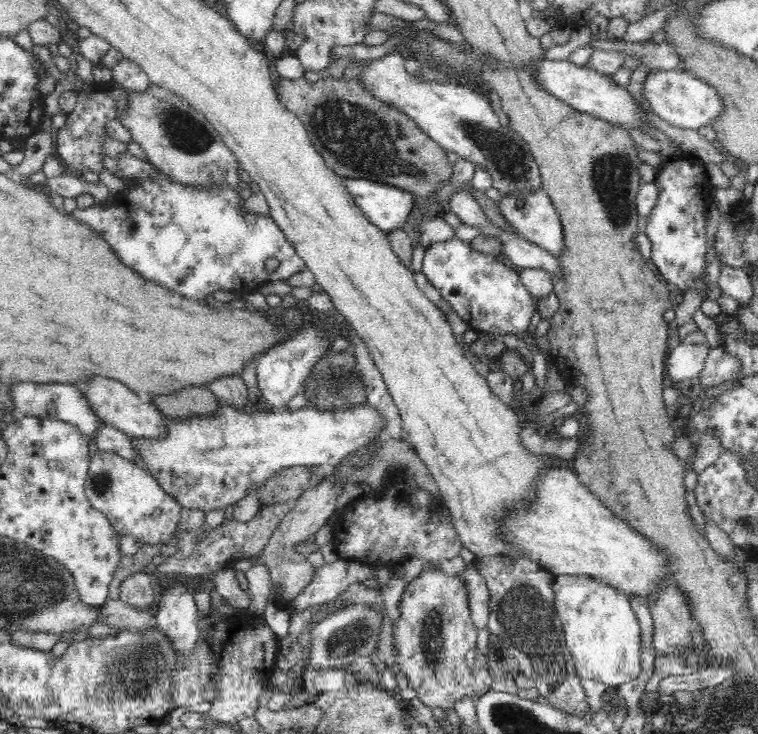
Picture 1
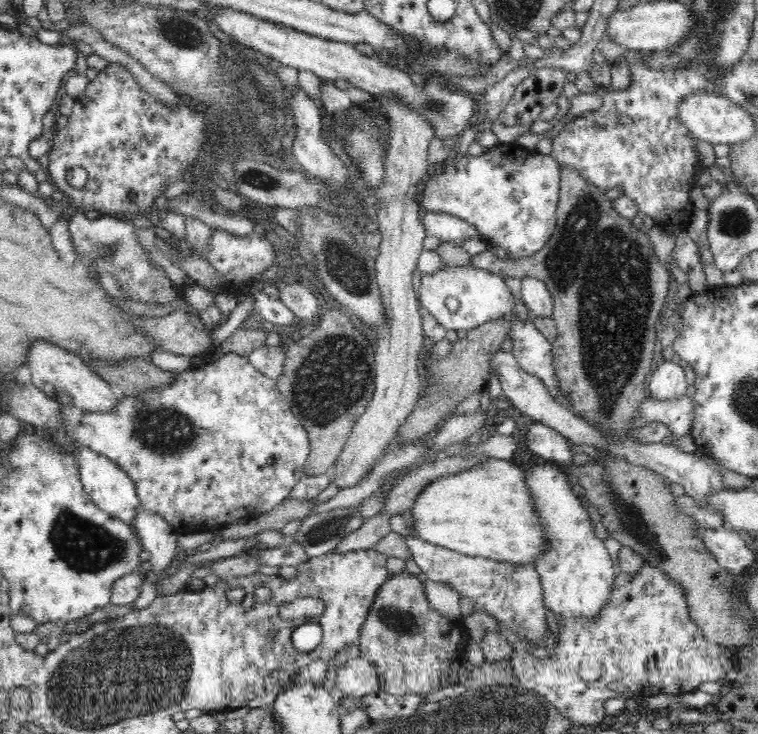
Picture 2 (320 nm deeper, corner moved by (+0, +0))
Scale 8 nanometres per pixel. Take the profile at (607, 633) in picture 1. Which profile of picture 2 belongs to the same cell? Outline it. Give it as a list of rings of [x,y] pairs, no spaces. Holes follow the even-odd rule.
[[[532,461],[526,470],[529,472],[531,490],[537,498],[540,517],[547,524],[545,530],[553,544],[534,564],[542,581],[545,608],[556,616],[558,622],[566,618],[585,618],[587,622],[592,622],[603,614],[611,600],[618,569],[606,546],[596,536],[595,527],[570,476],[551,462],[543,464]]]

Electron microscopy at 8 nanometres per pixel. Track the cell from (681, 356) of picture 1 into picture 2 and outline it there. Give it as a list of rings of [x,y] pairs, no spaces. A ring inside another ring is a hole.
[[[663,361],[648,380],[648,389],[652,398],[660,400],[675,399],[686,393],[687,383],[684,375],[684,363]]]

